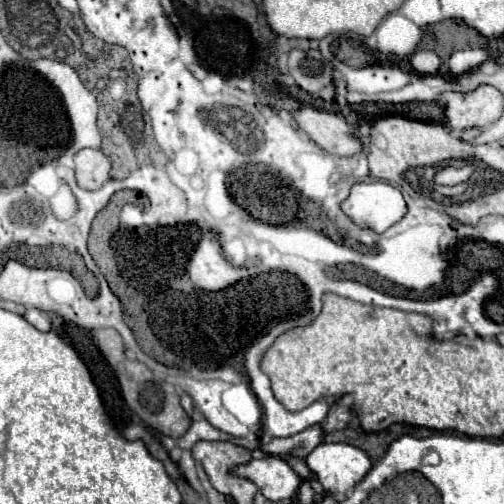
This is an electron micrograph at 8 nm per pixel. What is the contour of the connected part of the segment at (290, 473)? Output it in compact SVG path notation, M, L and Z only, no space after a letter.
M275 456L251 460L249 464L235 468L235 472L253 480L269 500L293 500L301 486L301 478L295 474L295 470Z

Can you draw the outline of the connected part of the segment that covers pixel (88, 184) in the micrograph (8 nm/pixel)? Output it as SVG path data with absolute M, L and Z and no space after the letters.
M85 148L75 156L77 184L85 190L99 190L109 180L111 162L101 150Z

